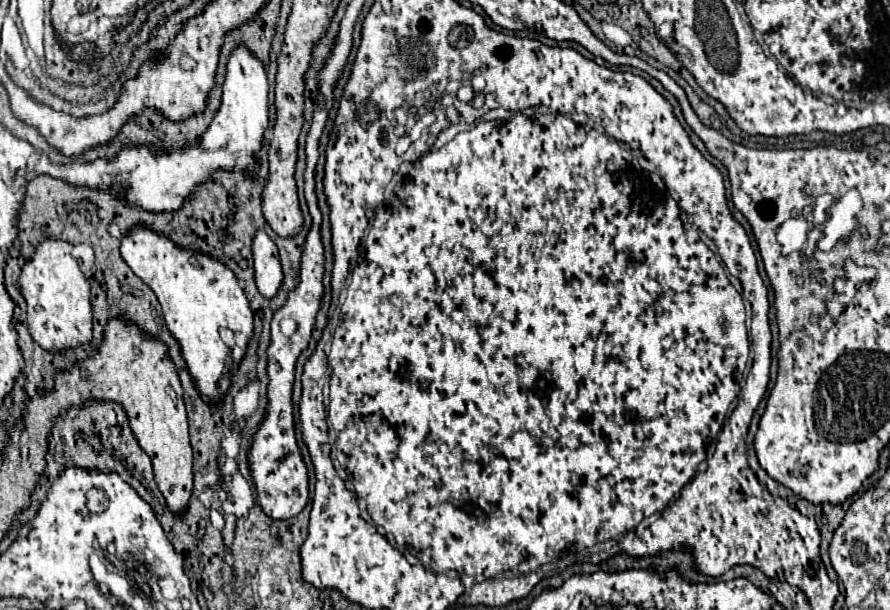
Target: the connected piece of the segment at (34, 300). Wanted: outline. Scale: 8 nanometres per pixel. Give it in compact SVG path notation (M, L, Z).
M44 238L36 246L28 264L22 266L18 284L28 304L28 328L34 342L38 342L44 350L62 350L90 342L90 286L80 270L78 260L72 256L70 242L60 238Z

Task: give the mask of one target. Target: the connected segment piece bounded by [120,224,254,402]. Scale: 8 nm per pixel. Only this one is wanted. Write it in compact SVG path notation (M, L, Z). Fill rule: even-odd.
M136 224L124 234L120 252L132 272L152 288L162 304L166 326L180 342L182 356L202 398L208 402L222 400L230 388L230 370L238 368L254 328L254 314L248 306L244 290L238 286L236 274L212 254L178 246L168 236L154 232L144 224ZM222 328L234 332L232 348L220 340Z

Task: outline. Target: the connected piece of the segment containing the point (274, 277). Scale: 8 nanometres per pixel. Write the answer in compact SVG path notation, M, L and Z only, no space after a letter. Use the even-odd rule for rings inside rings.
M260 228L252 238L256 286L264 298L272 298L282 284L282 268L274 240Z

